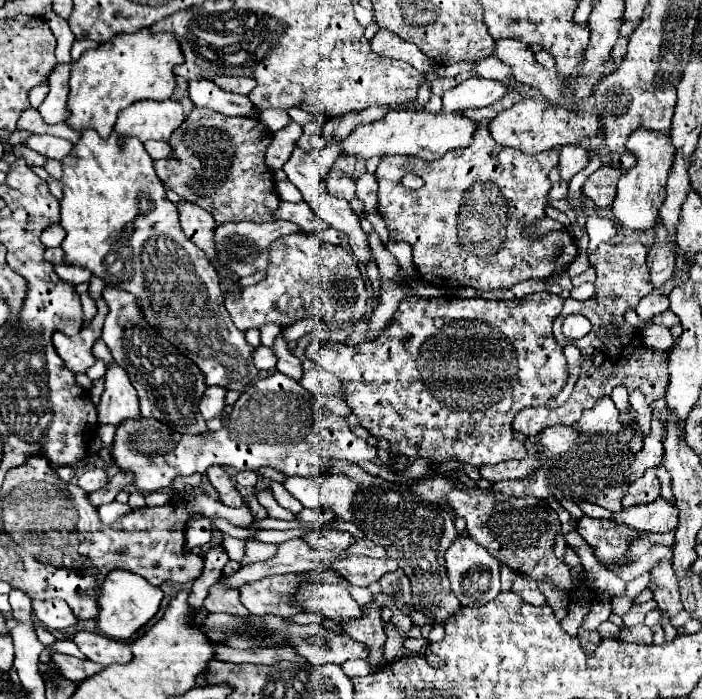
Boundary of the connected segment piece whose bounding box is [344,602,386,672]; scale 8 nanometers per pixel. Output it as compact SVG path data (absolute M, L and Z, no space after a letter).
M370 602L364 612L368 612L368 616L364 616L364 620L354 620L344 624L344 632L356 640L356 642L364 642L370 648L370 654L366 658L366 662L370 664L372 672L378 672L380 668L386 666L386 660L382 656L382 646L386 642L386 634L382 630L382 622L380 622L380 612L376 610L376 604Z

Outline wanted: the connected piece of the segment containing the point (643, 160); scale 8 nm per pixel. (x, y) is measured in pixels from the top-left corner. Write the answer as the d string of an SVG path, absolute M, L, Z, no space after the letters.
M642 126L630 134L630 138L626 142L626 150L636 156L636 164L632 168L628 168L628 172L620 178L618 194L612 204L612 212L622 226L632 228L632 230L646 230L646 228L652 228L658 220L658 208L666 196L666 192L664 192L666 178L672 168L676 150L672 146L670 136L666 136L662 132L646 130Z

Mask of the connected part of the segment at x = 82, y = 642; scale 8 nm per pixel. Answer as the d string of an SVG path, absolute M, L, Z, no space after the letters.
M76 632L74 642L88 660L102 666L128 664L132 660L132 650L124 640L110 640L108 636L96 632Z

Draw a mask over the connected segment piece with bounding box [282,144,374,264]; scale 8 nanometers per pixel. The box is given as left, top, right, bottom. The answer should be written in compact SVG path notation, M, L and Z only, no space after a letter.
M328 144L324 150L320 152L312 152L312 154L304 154L298 146L294 148L294 154L292 158L282 166L282 170L286 172L286 178L302 192L304 200L310 204L312 212L316 216L320 216L324 222L328 222L328 226L332 226L334 230L340 230L348 236L350 240L350 248L354 252L354 256L358 258L360 264L368 264L372 262L372 248L370 248L370 242L368 242L368 234L362 230L360 226L360 218L352 212L350 204L346 200L340 200L340 198L334 198L328 194L328 190L324 188L324 176L330 172L330 168L334 166L334 160L342 156L342 146L340 144Z

